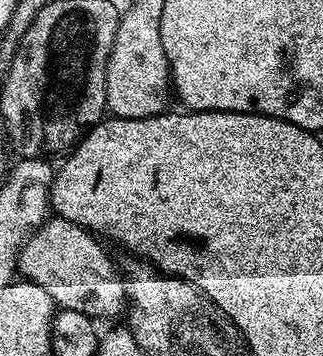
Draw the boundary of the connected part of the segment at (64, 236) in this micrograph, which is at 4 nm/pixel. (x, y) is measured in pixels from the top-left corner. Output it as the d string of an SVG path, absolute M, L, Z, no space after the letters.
M50 218L29 237L18 254L17 271L47 288L62 306L76 306L91 318L118 316L128 304L128 284L110 256L87 229L70 220Z

